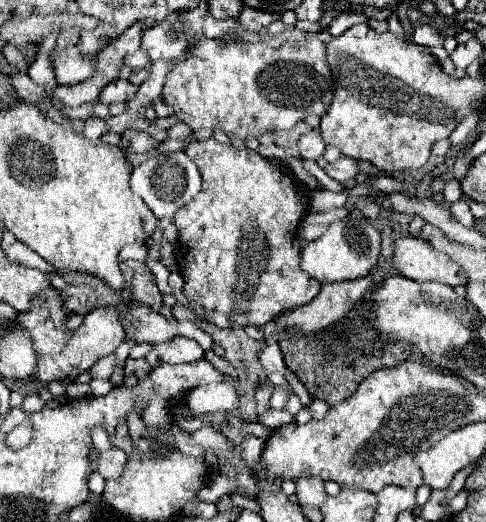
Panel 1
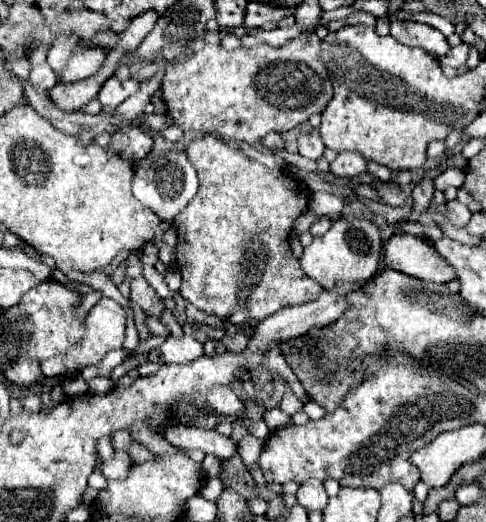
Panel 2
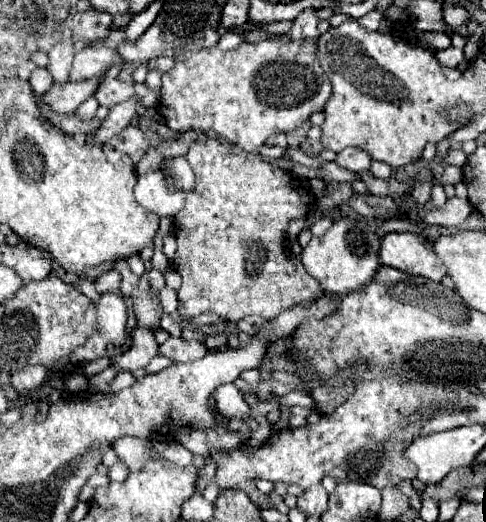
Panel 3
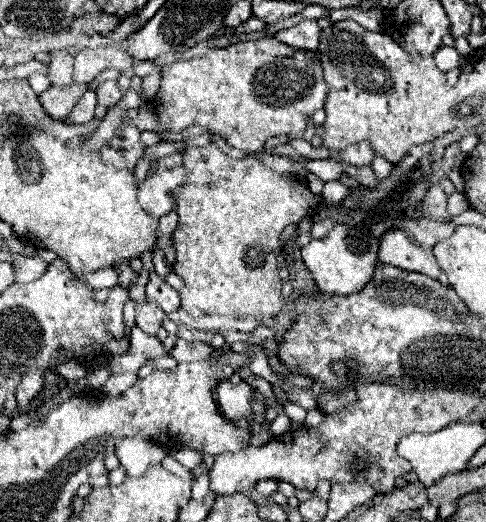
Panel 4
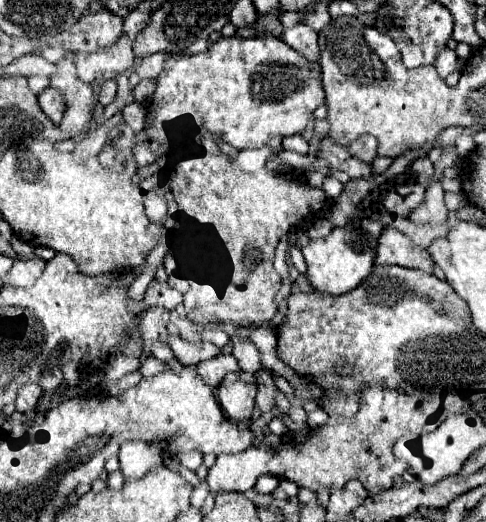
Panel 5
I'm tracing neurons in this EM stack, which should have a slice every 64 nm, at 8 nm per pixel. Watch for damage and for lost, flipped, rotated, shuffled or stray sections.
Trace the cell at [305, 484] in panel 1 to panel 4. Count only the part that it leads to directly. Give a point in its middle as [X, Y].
[314, 510]

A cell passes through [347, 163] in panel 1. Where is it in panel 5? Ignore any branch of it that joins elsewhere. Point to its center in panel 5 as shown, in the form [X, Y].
[366, 149]

